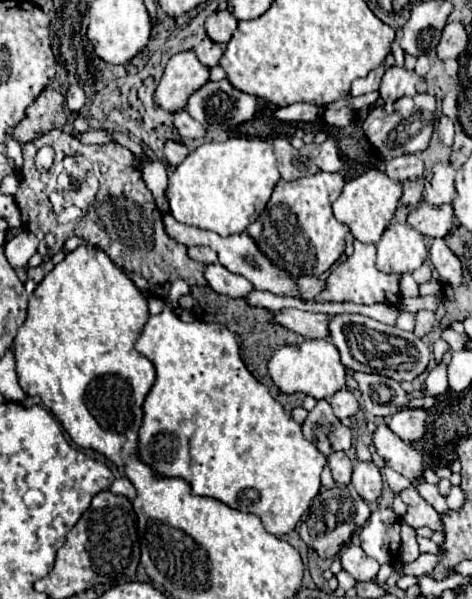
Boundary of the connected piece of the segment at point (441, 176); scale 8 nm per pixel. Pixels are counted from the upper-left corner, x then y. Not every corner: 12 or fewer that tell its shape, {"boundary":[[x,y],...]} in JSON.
{"boundary":[[436,164],[426,182],[426,202],[454,200],[454,168]]}

